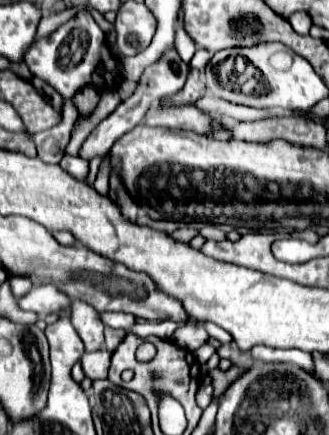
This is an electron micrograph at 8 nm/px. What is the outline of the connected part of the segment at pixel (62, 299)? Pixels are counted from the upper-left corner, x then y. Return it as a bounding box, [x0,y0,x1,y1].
[19,284,71,314]

